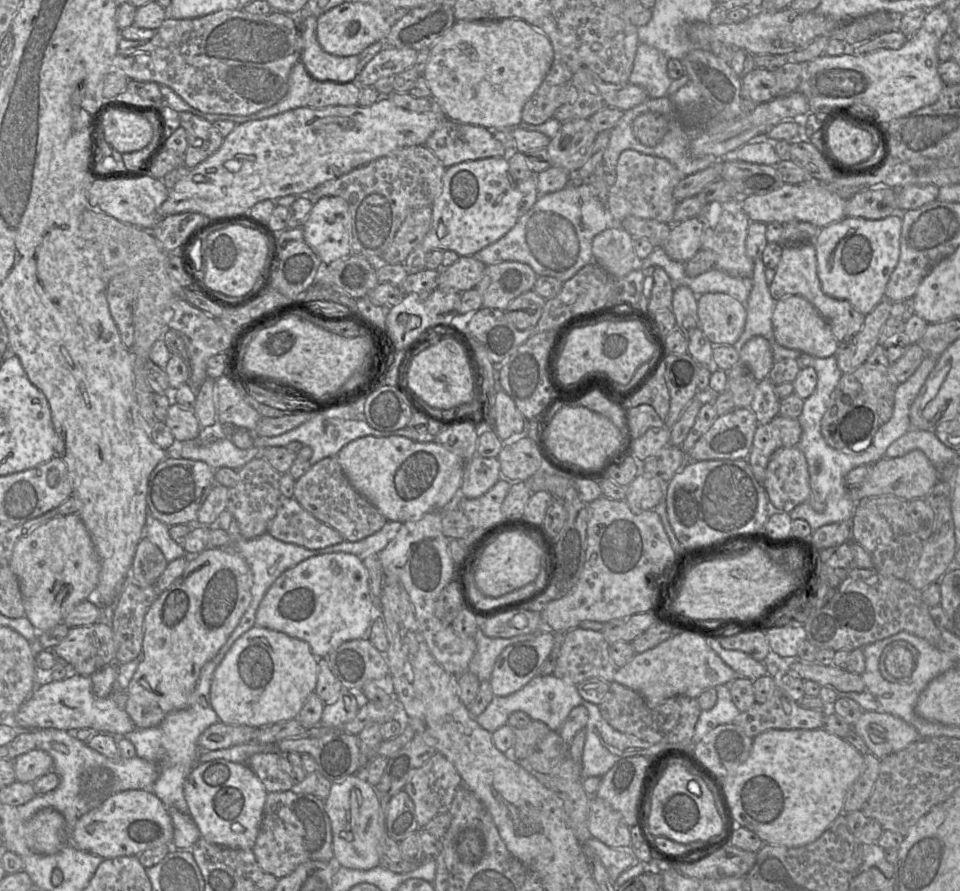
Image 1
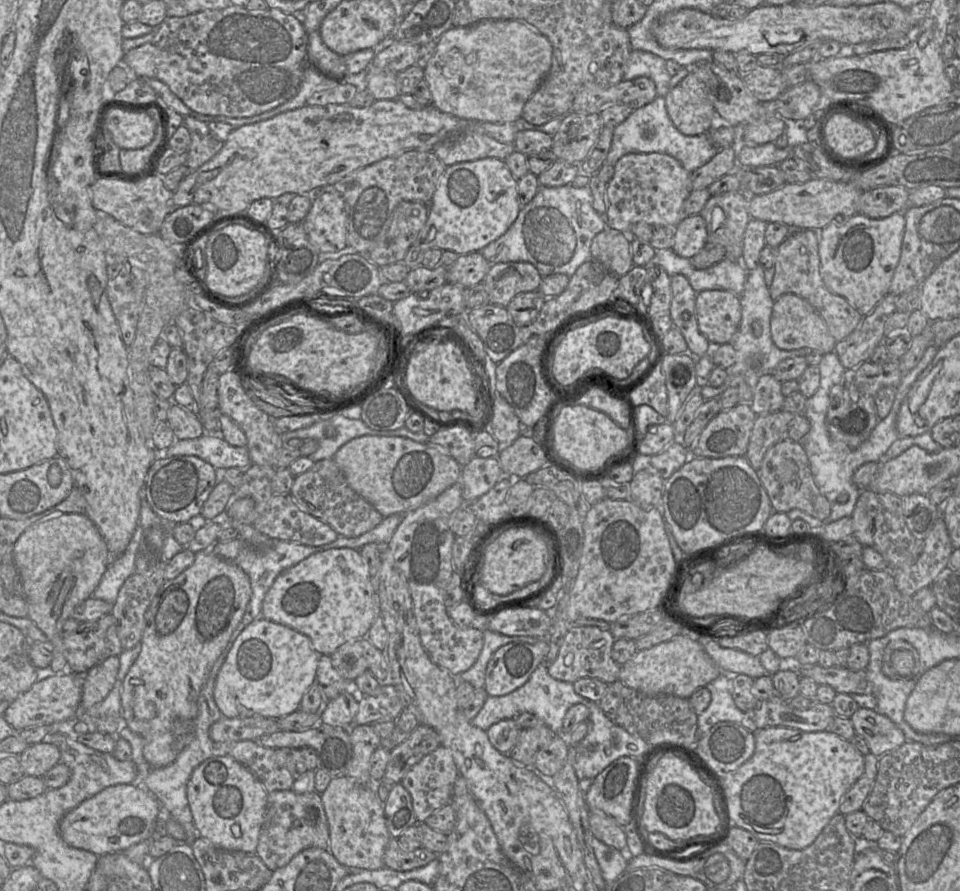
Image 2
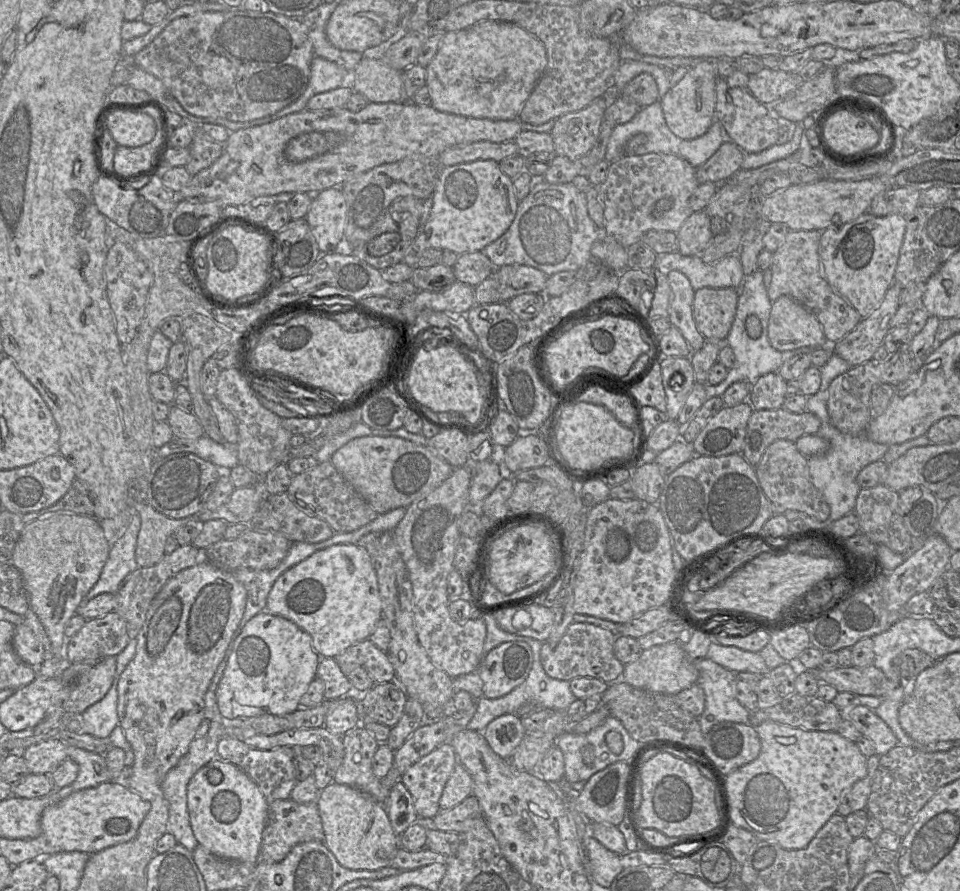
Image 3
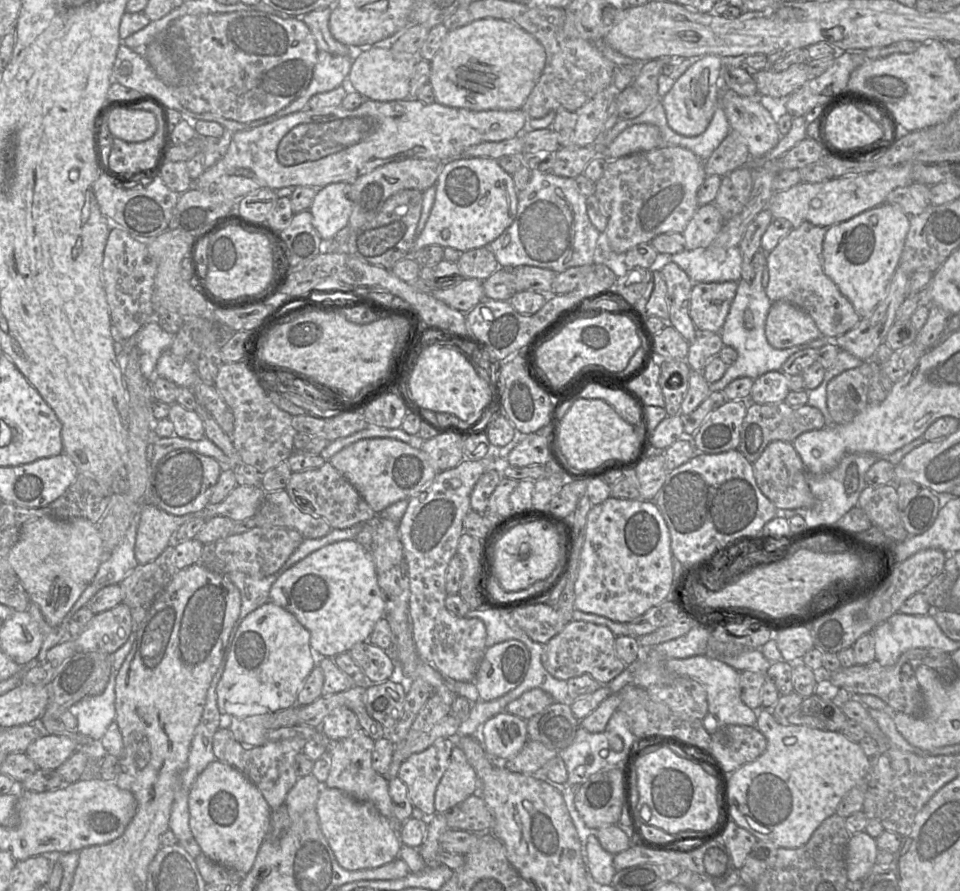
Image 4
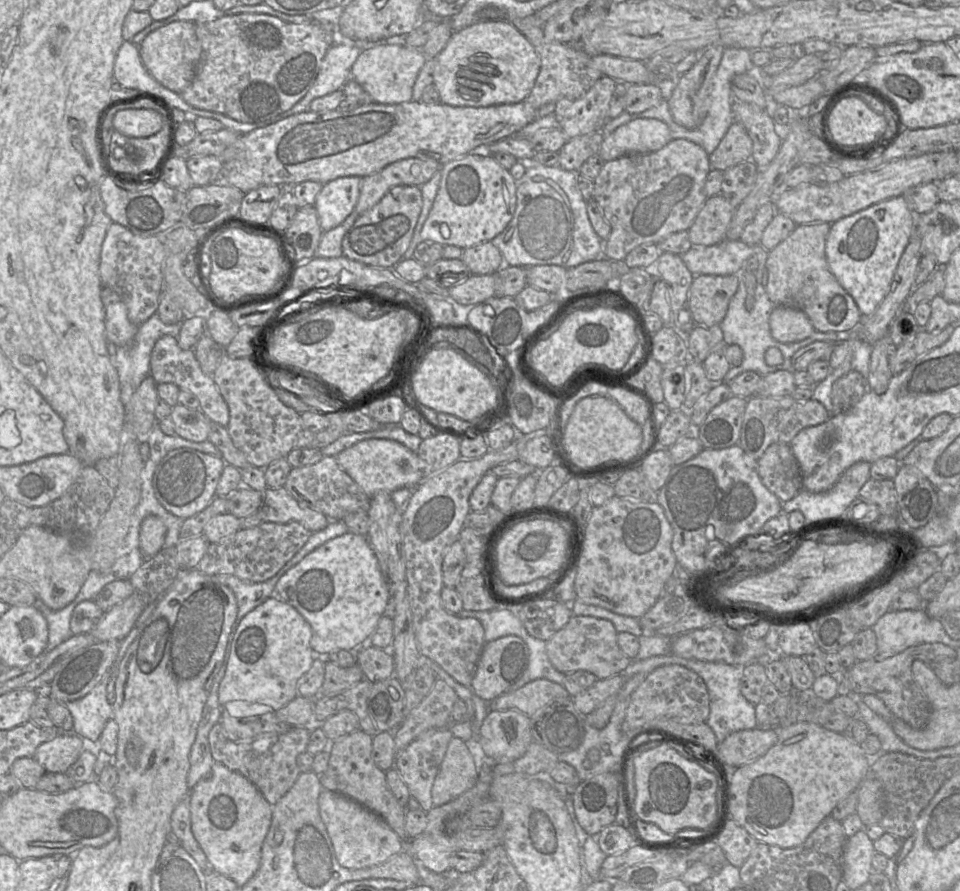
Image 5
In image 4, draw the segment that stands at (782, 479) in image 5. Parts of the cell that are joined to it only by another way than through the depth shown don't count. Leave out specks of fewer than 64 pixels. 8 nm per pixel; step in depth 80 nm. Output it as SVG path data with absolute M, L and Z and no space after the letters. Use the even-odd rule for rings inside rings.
M776 440L768 444L753 463L754 476L759 489L777 510L812 508L816 498L807 483L807 470L792 442Z

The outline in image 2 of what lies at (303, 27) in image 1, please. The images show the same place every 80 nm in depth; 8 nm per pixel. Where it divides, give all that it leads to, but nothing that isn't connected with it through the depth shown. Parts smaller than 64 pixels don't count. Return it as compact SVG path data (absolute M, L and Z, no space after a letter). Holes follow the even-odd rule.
M319 31L308 34L307 64L334 80L342 80L347 76L343 55L330 50L322 41Z

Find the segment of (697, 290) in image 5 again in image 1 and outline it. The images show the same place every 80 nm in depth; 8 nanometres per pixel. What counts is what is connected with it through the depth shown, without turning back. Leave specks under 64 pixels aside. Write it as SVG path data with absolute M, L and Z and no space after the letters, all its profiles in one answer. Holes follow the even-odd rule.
M725 293L698 296L698 316L703 331L714 346L734 346L746 323L745 304Z

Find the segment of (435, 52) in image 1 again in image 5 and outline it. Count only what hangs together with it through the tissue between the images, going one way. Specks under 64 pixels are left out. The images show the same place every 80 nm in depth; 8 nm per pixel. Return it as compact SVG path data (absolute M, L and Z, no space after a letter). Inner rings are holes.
M506 19L479 20L478 22L468 27L465 27L460 31L453 32L448 43L435 59L436 59L436 68L434 71L433 85L437 88L440 94L441 103L450 105L452 107L481 108L523 102L531 92L541 67L541 59L534 46L512 23L510 23Z

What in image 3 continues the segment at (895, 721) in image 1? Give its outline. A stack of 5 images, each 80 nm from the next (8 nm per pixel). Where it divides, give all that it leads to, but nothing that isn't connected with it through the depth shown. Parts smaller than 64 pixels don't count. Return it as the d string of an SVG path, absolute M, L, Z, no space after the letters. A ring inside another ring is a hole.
M859 704L849 709L844 715L854 723L863 736L874 743L876 755L882 756L899 745L890 727L868 707Z

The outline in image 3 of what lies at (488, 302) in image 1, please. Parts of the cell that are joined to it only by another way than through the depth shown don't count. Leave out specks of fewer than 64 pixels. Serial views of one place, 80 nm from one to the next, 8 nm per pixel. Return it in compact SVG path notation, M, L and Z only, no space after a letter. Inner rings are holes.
M506 265L496 268L490 275L499 283L500 301L508 302L525 293L544 293L548 276L530 266Z

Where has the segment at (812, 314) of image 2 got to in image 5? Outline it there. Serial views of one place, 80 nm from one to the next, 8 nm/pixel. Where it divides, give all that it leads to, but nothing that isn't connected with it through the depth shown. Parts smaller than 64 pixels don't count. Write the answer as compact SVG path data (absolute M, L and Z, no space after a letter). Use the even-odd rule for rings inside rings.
M775 306L769 325L771 335L781 343L802 341L816 331L808 315L792 306Z

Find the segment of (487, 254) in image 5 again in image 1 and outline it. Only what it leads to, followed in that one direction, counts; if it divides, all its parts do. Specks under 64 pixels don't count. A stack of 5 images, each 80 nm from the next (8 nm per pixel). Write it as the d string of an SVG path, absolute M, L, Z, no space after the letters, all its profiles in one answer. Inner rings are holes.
M474 256L459 257L452 265L439 269L439 289L465 291L476 287L486 265Z

